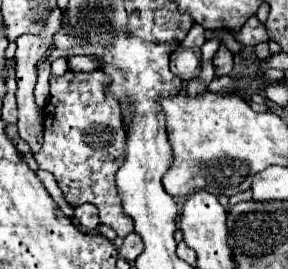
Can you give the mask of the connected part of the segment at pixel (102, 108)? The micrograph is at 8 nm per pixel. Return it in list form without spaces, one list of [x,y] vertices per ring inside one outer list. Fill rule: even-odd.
[[[67,71],[49,79],[51,97],[43,109],[45,143],[35,159],[41,169],[55,175],[69,205],[93,203],[99,209],[101,223],[113,227],[119,237],[127,237],[133,231],[133,221],[125,215],[115,187],[115,171],[125,159],[125,129],[117,99],[105,95],[105,79],[109,75],[103,71]]]

